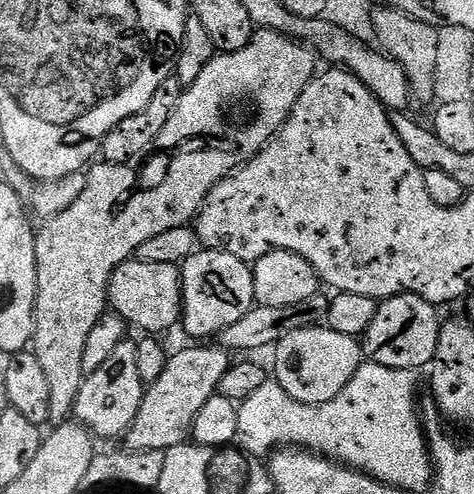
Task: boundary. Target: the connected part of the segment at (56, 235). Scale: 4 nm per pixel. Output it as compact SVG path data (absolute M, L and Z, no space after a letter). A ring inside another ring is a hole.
M259 29L252 33L251 41L245 47L241 47L241 51L219 53L205 67L205 71L201 71L201 75L197 75L195 82L184 88L181 99L177 103L177 111L173 111L173 116L169 118L169 123L165 123L165 131L161 131L161 135L157 135L154 143L155 150L146 158L146 161L148 160L148 171L153 176L159 177L159 182L156 185L151 185L150 179L143 177L139 181L139 186L130 193L129 190L123 189L123 184L131 177L131 171L133 171L131 165L98 163L99 165L93 166L94 164L92 164L86 170L87 182L85 183L85 191L78 196L77 201L60 209L57 216L43 221L38 226L35 235L37 295L35 296L33 351L37 355L37 359L41 359L41 367L45 370L46 377L49 378L49 415L51 416L50 424L52 426L64 424L74 414L77 395L83 385L83 378L85 376L81 367L81 355L85 355L85 343L89 343L89 331L93 331L93 327L97 327L97 323L103 320L104 313L108 312L107 288L109 287L109 279L113 275L113 271L117 271L117 267L121 267L121 263L132 260L138 254L141 243L146 243L148 239L154 239L156 235L162 235L164 231L173 231L173 227L190 226L195 218L199 216L199 210L203 208L203 200L207 198L209 191L213 191L216 183L223 177L230 175L234 169L241 168L246 161L253 160L273 140L280 127L289 119L289 115L293 111L297 99L301 99L301 91L305 91L307 84L316 77L317 68L315 69L315 61L317 62L316 54L308 46L304 45L302 41L297 41L293 37L287 37L283 33L269 31L268 29Z

